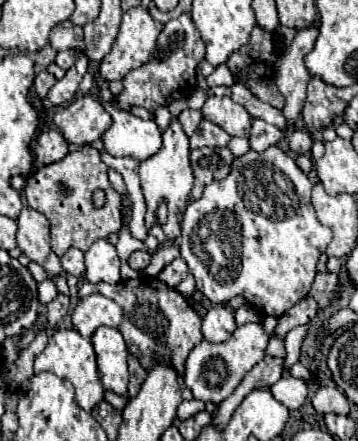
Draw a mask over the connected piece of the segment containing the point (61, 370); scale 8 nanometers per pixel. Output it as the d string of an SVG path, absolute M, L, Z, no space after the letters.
M57 329L51 337L47 347L35 357L35 375L37 373L55 373L67 381L73 383L75 387L75 403L83 407L85 411L91 411L97 403L103 401L103 385L99 379L97 363L95 363L95 351L91 339L85 339L79 335L75 329Z

